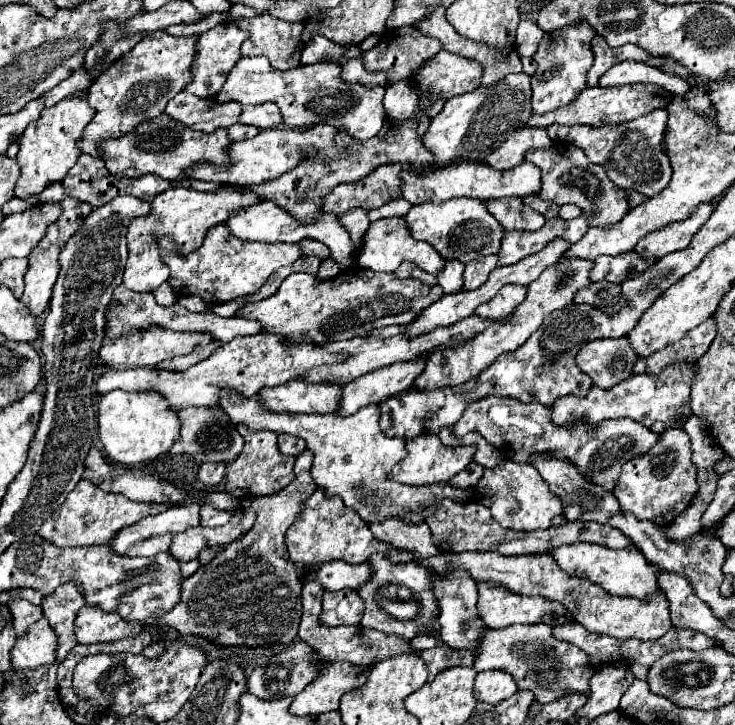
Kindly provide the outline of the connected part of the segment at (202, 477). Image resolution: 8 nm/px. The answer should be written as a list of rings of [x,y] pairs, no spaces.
[[[203,463],[197,477],[205,487],[217,487],[225,477],[225,463]]]

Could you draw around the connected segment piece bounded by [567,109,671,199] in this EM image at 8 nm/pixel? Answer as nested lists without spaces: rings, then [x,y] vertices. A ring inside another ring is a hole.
[[[657,109],[639,119],[625,121],[619,125],[601,125],[601,127],[587,127],[575,124],[570,127],[567,139],[581,147],[589,159],[589,163],[599,163],[607,169],[607,177],[621,189],[635,189],[645,197],[659,195],[669,179],[671,179],[671,161],[663,149],[665,141],[665,123],[667,111]]]

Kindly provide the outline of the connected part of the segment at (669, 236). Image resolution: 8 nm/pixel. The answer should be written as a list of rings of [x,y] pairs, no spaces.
[[[711,201],[701,203],[701,207],[697,207],[697,211],[691,213],[691,217],[669,223],[667,227],[661,227],[659,231],[645,235],[641,239],[641,243],[637,243],[635,251],[645,255],[645,259],[651,259],[651,257],[661,259],[661,255],[687,247],[691,243],[691,237],[695,235],[695,231],[701,227],[701,223],[705,223],[705,219],[709,219],[713,209],[715,209],[715,205]]]

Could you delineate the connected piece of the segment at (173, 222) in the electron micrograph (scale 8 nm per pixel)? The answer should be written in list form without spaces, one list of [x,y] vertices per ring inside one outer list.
[[[173,187],[163,193],[159,193],[151,201],[149,215],[143,215],[139,219],[133,219],[127,231],[129,241],[129,257],[125,265],[125,277],[123,285],[131,291],[153,291],[169,277],[169,267],[163,263],[159,241],[161,237],[169,237],[169,241],[179,249],[181,255],[189,255],[195,249],[201,247],[203,237],[209,227],[223,223],[229,217],[229,211],[237,211],[237,207],[245,207],[249,203],[257,203],[259,197],[251,191],[243,189],[229,189],[219,193],[201,193],[193,189]]]

